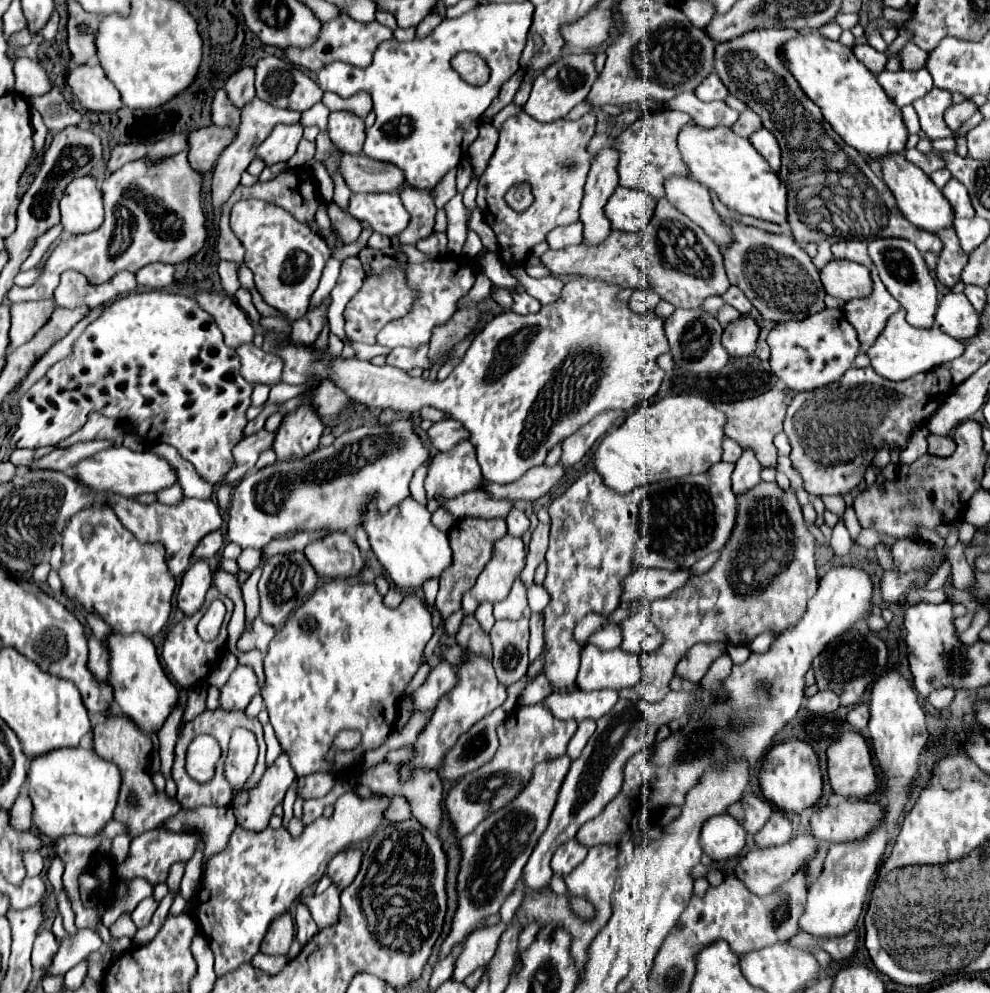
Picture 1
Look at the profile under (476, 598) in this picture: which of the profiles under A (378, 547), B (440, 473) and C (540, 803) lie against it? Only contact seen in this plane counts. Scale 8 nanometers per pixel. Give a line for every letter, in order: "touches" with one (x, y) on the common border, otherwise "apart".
A: apart
B: apart
C: apart

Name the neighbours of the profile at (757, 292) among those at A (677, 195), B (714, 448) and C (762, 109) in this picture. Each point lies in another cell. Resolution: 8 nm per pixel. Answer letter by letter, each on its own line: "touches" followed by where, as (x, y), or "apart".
A: touches (730, 234)
B: apart
C: touches (795, 240)

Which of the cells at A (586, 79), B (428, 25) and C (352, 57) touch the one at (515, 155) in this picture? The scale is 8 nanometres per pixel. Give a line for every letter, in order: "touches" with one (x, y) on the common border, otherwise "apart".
A: touches (540, 121)
B: apart
C: apart

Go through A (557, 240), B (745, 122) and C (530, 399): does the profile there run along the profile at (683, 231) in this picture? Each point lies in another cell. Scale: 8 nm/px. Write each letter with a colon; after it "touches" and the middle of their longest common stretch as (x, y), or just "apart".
A: touches (565, 247)
B: apart
C: touches (596, 279)

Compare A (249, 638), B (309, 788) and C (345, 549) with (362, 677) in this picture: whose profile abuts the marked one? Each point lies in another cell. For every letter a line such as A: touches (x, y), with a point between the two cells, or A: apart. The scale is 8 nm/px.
A: touches (270, 641)
B: touches (317, 771)
C: touches (341, 577)

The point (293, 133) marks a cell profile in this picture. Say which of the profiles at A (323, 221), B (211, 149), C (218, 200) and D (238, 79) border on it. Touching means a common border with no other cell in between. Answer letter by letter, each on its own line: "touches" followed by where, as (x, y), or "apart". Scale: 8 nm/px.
A: apart
B: apart
C: touches (271, 132)
D: apart

